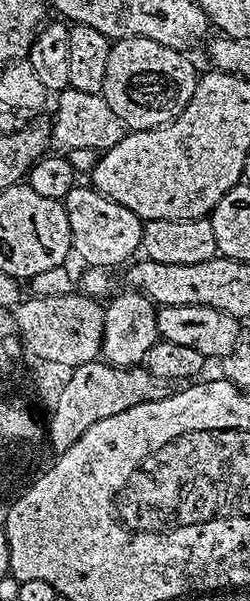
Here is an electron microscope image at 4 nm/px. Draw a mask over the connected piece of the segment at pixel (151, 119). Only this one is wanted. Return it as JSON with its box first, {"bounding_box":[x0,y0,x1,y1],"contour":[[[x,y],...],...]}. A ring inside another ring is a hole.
{"bounding_box":[100,35,199,130],"contour":[[[125,35],[110,44],[107,75],[103,79],[100,94],[107,99],[111,111],[115,111],[115,115],[124,123],[126,130],[157,129],[174,121],[187,107],[187,103],[191,103],[191,95],[195,95],[199,69],[185,57],[188,56],[180,49],[172,49],[155,39],[140,35]]]}

